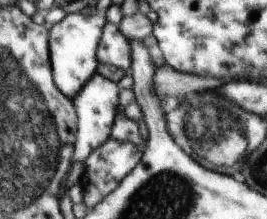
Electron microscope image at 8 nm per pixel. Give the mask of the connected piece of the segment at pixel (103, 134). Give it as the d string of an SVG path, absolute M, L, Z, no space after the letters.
M100 74L91 77L87 85L75 94L74 105L77 110L77 125L75 152L72 162L83 162L99 144L102 144L109 137L117 100L118 86L115 82L102 77Z

